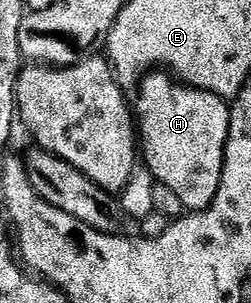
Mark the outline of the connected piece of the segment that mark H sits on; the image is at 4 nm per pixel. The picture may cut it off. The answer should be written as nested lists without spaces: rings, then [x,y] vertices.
[[[165,71],[146,73],[135,96],[144,168],[156,184],[171,187],[187,211],[208,209],[219,191],[225,166],[230,102],[214,93],[178,83]]]

